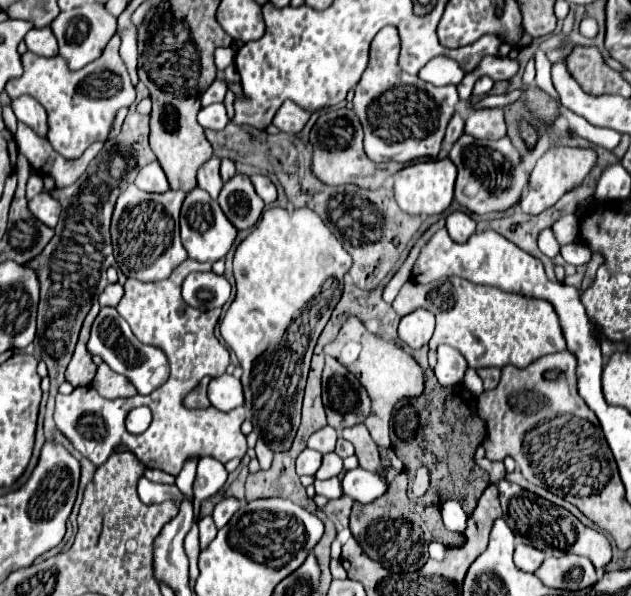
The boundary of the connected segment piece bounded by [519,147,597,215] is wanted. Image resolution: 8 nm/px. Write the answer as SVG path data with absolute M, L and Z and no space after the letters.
M553 147L549 149L535 165L529 177L529 185L525 189L525 197L521 197L521 211L529 215L539 215L545 209L553 207L565 193L583 185L583 181L591 175L597 163L597 153L593 149L573 149L573 147Z

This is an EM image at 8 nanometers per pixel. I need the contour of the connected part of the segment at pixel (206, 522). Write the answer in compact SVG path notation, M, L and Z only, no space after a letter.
M209 515L209 517L203 517L201 521L199 521L199 533L201 533L201 549L205 549L215 537L217 537L217 527L215 527L215 523L213 523L213 517Z

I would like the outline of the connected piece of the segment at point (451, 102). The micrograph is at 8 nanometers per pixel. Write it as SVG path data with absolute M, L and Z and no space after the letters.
M381 29L371 43L369 67L355 87L353 107L365 131L365 153L375 163L411 163L425 157L435 159L441 151L441 141L459 103L457 87L435 87L401 71L397 65L397 53L397 29Z

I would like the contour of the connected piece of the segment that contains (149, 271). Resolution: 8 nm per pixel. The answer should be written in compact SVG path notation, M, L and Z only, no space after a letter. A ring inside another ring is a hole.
M131 185L131 189L123 191L113 209L111 221L111 239L115 259L119 269L127 277L137 277L139 281L161 281L173 273L177 265L187 259L187 251L181 243L179 235L179 211L185 201L185 193L167 191L167 193L145 193ZM123 239L125 239L125 255L123 255Z

